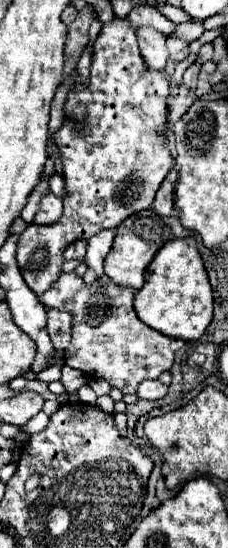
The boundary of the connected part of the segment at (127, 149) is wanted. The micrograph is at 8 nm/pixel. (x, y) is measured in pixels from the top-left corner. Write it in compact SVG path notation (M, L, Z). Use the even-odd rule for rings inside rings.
M115 17L115 21L105 23L93 43L91 83L85 87L77 79L65 103L65 121L55 133L55 145L61 153L65 171L63 177L67 185L67 197L63 199L63 219L59 219L55 227L27 225L27 229L19 235L17 263L25 283L35 295L43 295L59 279L65 247L73 239L89 239L101 229L115 229L129 215L151 207L161 181L175 165L167 147L167 139L159 135L159 127L163 127L163 115L167 115L167 97L169 79L165 71L147 71L143 57L139 55L137 35L129 27L127 19Z

